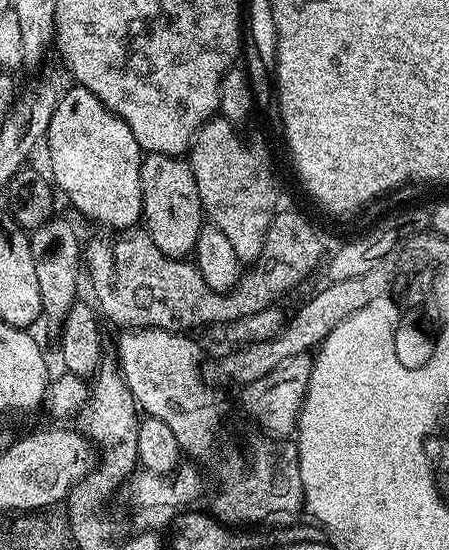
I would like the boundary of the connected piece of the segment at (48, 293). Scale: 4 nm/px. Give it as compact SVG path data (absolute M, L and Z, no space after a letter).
M53 216L37 230L31 231L34 273L38 276L38 292L42 292L42 318L53 332L59 331L64 317L78 301L76 289L82 286L82 238L64 218Z

